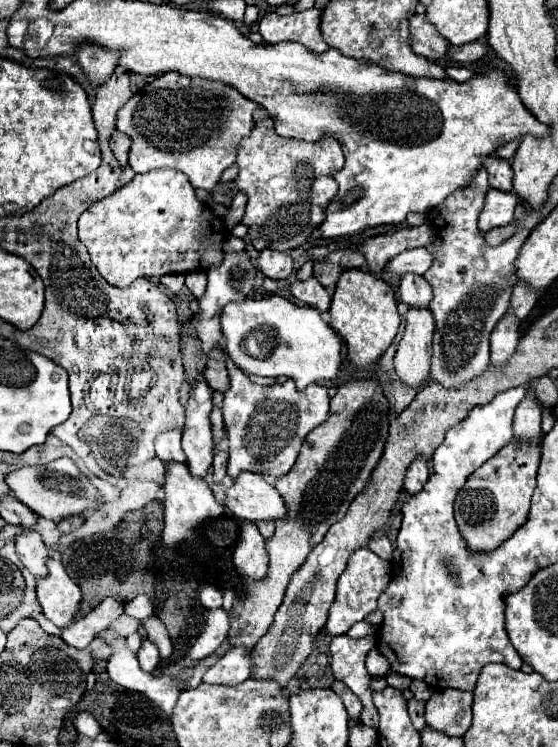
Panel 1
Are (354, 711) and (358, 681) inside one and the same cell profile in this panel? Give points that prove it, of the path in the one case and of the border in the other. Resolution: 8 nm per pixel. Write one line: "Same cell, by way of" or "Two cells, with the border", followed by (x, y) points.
Two cells, with the border (335, 680), (344, 682), (362, 701), (363, 710), (360, 719)

